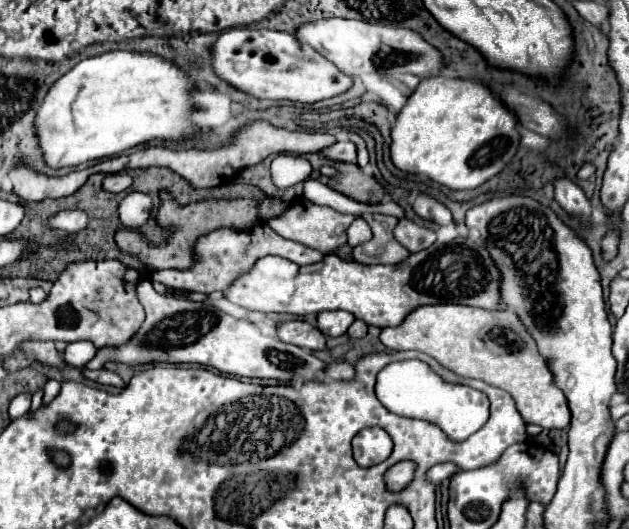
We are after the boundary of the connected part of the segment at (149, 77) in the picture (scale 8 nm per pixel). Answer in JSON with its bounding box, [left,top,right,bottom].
[34,51,198,169]

